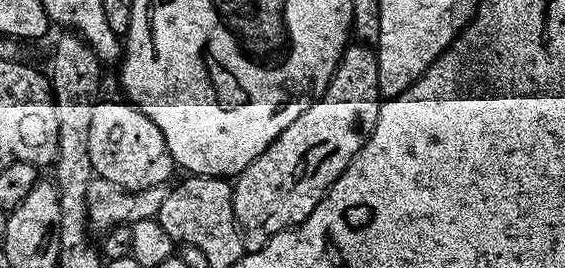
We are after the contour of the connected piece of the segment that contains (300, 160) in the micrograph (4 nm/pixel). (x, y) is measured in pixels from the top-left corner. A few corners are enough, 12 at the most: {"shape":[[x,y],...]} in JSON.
{"shape":[[345,45],[302,116],[235,175],[249,251],[305,222],[380,115]]}

